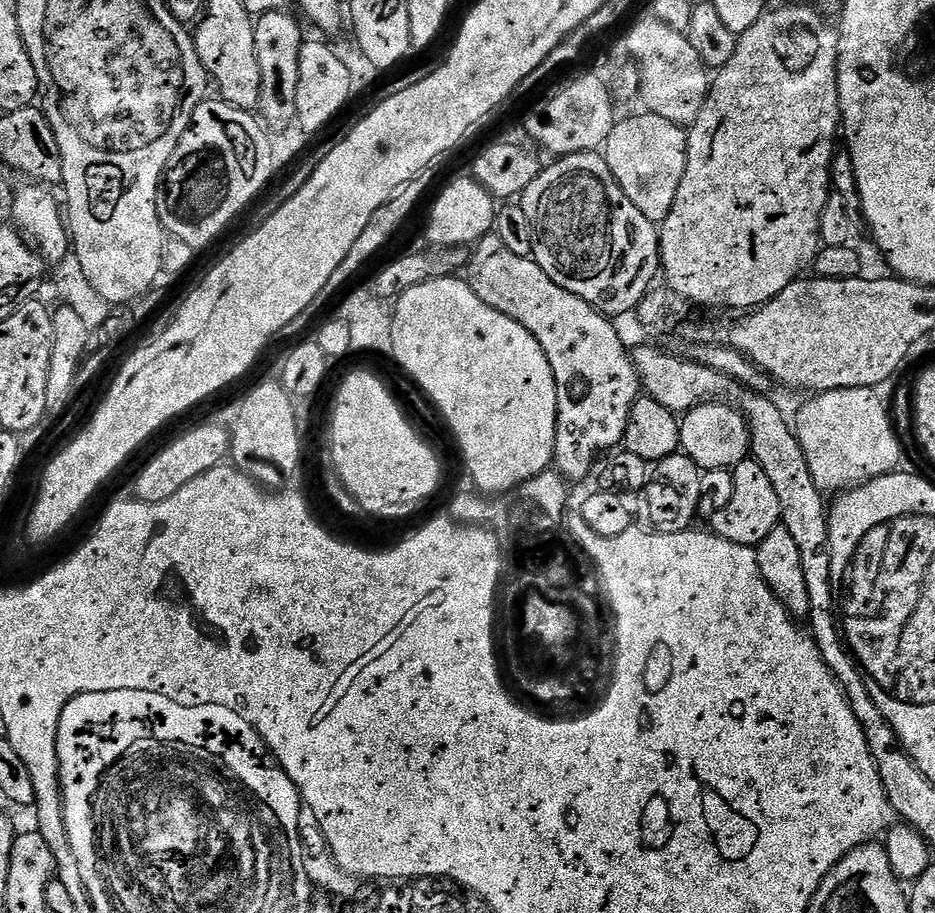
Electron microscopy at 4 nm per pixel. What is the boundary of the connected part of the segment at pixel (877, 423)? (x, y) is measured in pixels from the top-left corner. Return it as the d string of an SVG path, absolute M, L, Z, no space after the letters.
M874 388L821 392L805 399L808 401L801 406L796 420L794 416L796 437L821 492L839 494L850 488L859 488L866 481L901 467L900 440L892 429L888 408L880 394Z

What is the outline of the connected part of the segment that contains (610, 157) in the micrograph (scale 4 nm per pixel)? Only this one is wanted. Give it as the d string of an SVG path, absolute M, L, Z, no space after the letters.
M647 110L641 112L641 116L621 119L613 126L602 155L630 202L634 202L648 220L662 222L674 206L678 186L682 186L688 157L688 134L683 127L666 118L658 118Z

